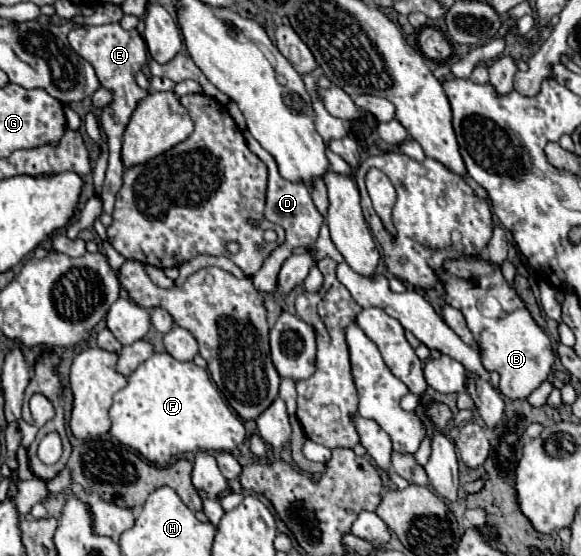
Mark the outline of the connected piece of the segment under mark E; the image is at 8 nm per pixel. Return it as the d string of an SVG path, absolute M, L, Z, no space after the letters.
M105 23L105 25L83 25L83 27L75 27L69 31L69 45L73 47L73 51L77 51L85 61L89 61L101 81L103 87L113 91L113 103L109 107L103 109L99 123L107 133L107 145L109 145L109 165L107 165L107 175L105 175L105 183L103 183L103 191L101 191L101 201L103 201L103 211L105 213L113 213L113 205L115 205L115 195L121 189L121 175L123 175L123 161L121 161L121 139L123 139L123 131L131 119L131 113L135 111L139 99L143 99L147 95L147 91L143 91L141 87L137 87L135 83L135 73L143 67L145 59L147 59L147 47L143 37L137 33L137 29L133 31L125 31L119 23Z

